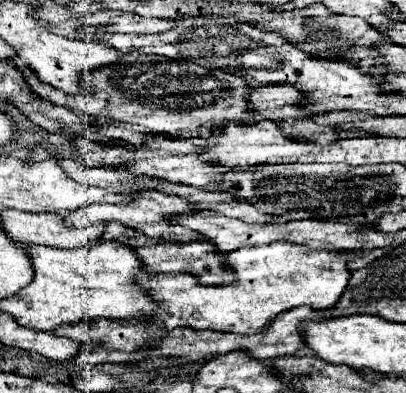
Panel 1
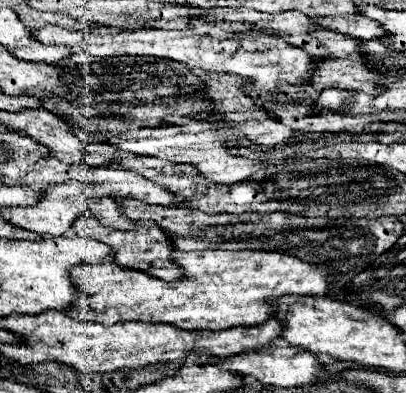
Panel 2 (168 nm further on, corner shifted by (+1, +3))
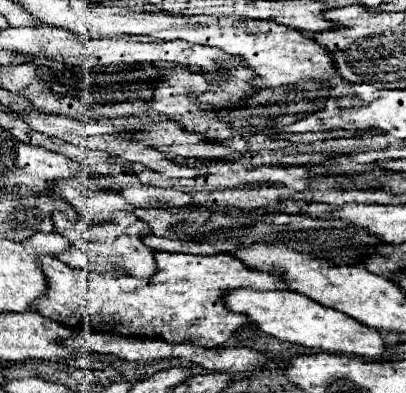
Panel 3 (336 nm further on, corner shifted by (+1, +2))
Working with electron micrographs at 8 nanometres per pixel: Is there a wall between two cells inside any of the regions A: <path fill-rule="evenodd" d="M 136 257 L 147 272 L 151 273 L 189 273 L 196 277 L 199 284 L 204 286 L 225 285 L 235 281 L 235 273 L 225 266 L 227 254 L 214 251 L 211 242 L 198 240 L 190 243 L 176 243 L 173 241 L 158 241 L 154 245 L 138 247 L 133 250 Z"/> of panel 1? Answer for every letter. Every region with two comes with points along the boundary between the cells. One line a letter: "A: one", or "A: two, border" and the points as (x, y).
A: one

